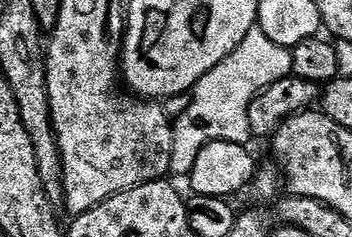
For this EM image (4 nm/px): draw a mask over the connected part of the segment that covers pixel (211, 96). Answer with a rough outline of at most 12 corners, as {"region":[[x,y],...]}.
{"region":[[255,26],[193,86],[173,123],[171,172],[209,142],[248,144],[249,106],[292,72]]}

